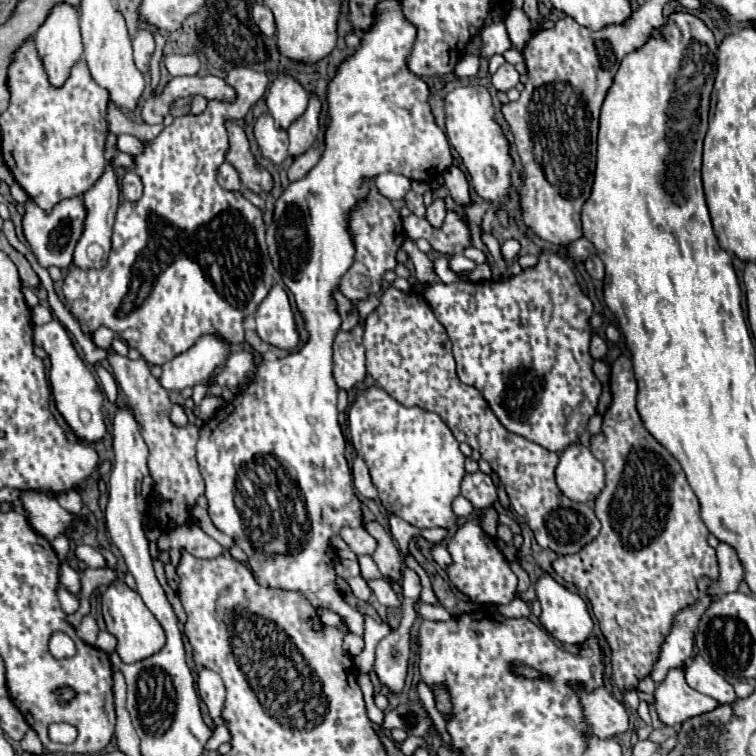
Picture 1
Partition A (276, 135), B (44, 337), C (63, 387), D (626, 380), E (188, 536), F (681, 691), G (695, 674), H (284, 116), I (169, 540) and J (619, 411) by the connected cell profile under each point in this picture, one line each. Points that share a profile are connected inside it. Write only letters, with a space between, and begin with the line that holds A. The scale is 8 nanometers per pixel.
A
B C
D J
E I
F
G
H

